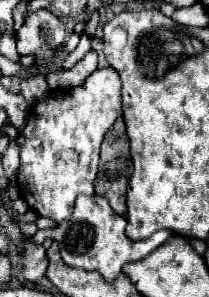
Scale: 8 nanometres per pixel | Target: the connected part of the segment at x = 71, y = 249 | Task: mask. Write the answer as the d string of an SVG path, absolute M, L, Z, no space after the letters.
M79 196L75 202L73 216L69 220L63 220L55 230L39 230L33 236L35 244L43 244L43 240L51 238L59 242L61 248L61 258L69 266L85 268L85 270L97 270L105 280L115 280L119 274L123 274L123 266L129 262L137 262L157 250L161 244L169 242L175 232L173 230L159 230L151 238L141 240L141 242L131 242L125 236L125 216L119 216L113 212L109 202L103 196Z

